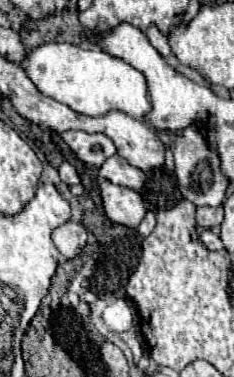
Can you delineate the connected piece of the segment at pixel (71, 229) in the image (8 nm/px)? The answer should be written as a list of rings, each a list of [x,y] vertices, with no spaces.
[[[66,221],[64,225],[56,227],[52,233],[52,241],[54,241],[56,249],[66,259],[80,255],[80,251],[86,245],[86,237],[88,237],[88,231],[84,229],[82,223],[76,223],[76,221]]]

